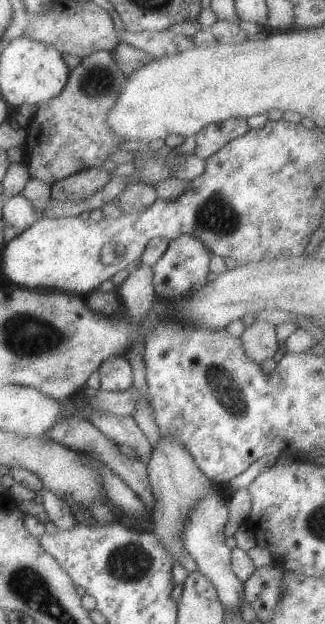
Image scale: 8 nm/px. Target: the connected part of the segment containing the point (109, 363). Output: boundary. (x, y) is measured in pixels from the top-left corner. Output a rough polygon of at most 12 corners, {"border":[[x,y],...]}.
{"border":[[125,355],[98,365],[99,389],[122,392],[132,387]]}

